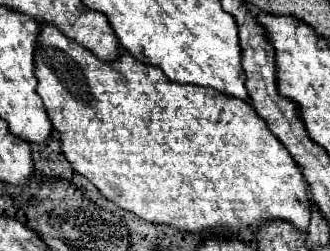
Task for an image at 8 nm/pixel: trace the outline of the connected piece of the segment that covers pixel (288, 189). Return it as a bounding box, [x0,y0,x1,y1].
[35,24,309,232]

